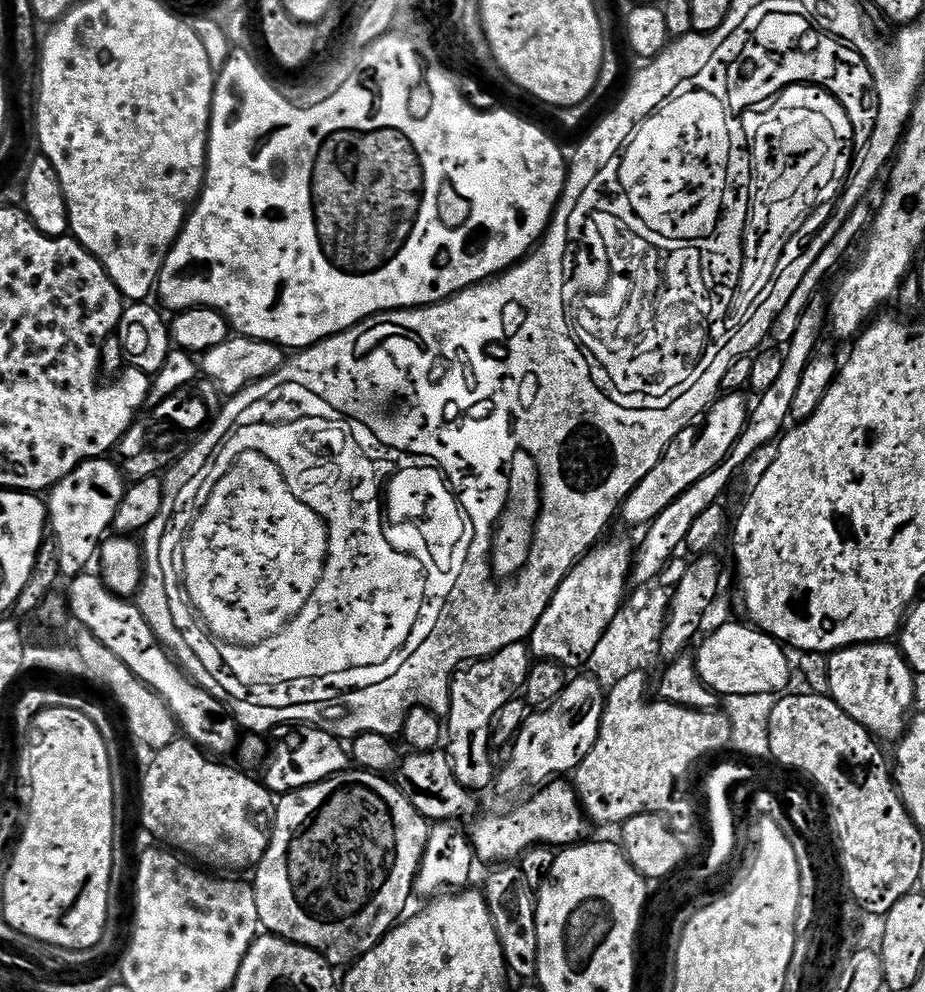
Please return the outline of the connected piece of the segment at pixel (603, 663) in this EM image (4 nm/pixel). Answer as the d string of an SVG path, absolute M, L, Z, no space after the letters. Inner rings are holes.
M653 583L641 584L629 593L588 659L588 667L591 668L589 671L602 688L613 688L628 674L645 669L645 665L657 657L660 648L659 638L664 621L668 617L670 604L669 589L655 586Z

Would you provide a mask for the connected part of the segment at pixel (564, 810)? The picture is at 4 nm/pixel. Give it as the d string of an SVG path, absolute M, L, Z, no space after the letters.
M556 778L543 785L525 804L520 804L509 816L488 816L470 828L470 841L475 859L512 862L521 857L528 848L536 845L571 846L583 841L586 817L580 807L576 789L567 779Z

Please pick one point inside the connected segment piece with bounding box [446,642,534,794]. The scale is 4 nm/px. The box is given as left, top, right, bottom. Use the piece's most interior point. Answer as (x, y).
(478, 694)

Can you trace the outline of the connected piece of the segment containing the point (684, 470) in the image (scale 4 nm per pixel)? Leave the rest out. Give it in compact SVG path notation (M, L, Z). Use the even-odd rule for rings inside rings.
M739 391L721 395L710 405L699 423L684 428L682 434L670 442L658 466L654 466L654 470L650 470L650 474L646 474L646 478L642 478L642 482L638 482L636 489L619 505L618 516L621 521L624 519L628 524L641 526L651 524L658 514L662 514L662 510L666 510L666 506L670 506L670 502L674 502L674 498L678 498L678 494L690 490L698 478L706 478L710 470L714 470L727 458L734 442L738 442L742 430L748 424L750 404L740 395Z

